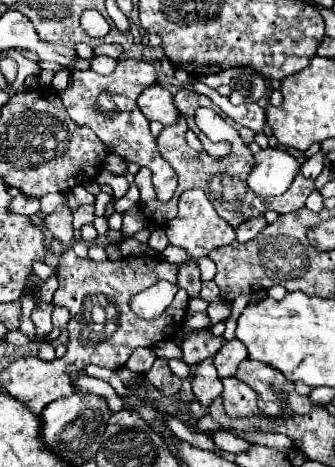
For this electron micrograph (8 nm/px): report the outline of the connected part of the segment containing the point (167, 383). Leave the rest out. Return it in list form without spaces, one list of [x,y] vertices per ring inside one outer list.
[[[159,357],[159,359],[155,359],[155,363],[153,363],[153,367],[147,371],[147,381],[151,383],[151,385],[155,385],[163,395],[175,395],[175,393],[179,393],[179,383],[173,383],[177,377],[173,375],[173,371],[169,369],[169,365],[167,365],[167,359],[163,359],[163,357]]]

